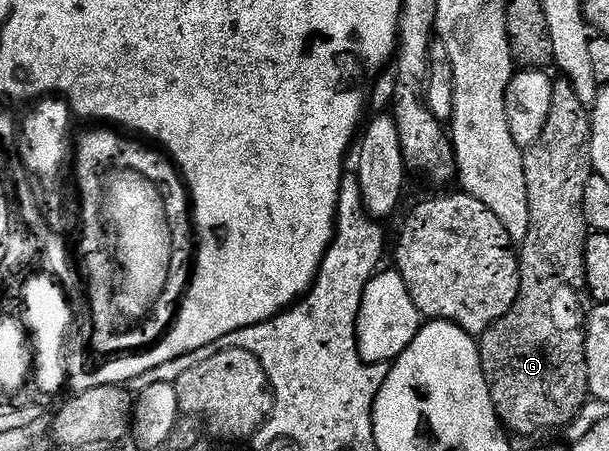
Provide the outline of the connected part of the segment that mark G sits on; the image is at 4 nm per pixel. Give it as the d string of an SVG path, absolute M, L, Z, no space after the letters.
M559 80L555 82L555 87L553 88L553 104L549 104L549 120L545 124L545 128L541 132L541 136L537 136L537 140L532 146L526 147L523 152L523 163L525 164L525 188L529 192L529 228L527 229L527 235L525 240L521 243L521 249L518 251L519 255L519 295L517 300L513 304L513 308L509 308L509 312L505 316L501 316L501 320L497 320L490 326L485 333L478 335L477 341L479 344L479 355L481 356L481 364L483 365L483 375L485 380L489 384L489 396L493 400L493 408L497 412L500 423L512 435L515 434L543 434L546 430L555 430L560 426L560 428L566 428L574 420L576 416L582 411L582 408L589 401L589 395L591 389L589 388L589 372L587 371L587 335L585 333L585 327L587 324L588 311L583 310L583 298L585 302L585 294L587 288L587 281L585 280L585 244L587 243L587 235L589 233L587 228L587 221L585 220L585 183L589 181L589 176L592 174L591 168L591 120L589 117L588 107L581 104L581 100L577 100L577 92L571 87L571 83L566 80Z

